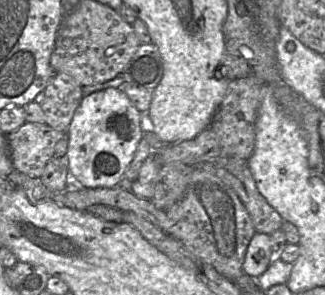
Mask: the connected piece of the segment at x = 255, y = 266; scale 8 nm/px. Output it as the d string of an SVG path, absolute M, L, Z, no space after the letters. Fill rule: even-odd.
M256 232L246 251L243 264L244 274L257 279L268 269L275 256L270 235Z

